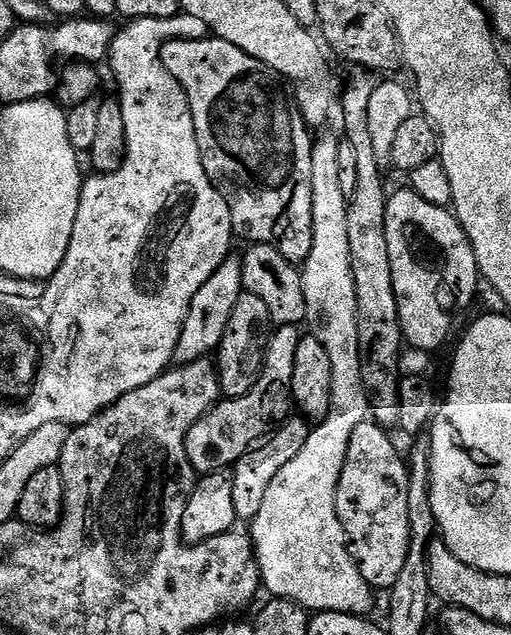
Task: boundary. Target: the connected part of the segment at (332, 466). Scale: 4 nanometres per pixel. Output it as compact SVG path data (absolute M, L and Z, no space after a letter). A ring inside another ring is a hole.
M323 134L314 139L311 147L311 159L313 160L313 248L309 252L307 261L302 263L301 273L303 275L303 285L305 286L305 296L307 297L307 318L315 321L317 334L321 344L325 344L325 352L329 352L329 364L333 364L333 384L331 385L331 407L329 412L323 417L323 421L312 429L309 440L305 440L305 448L277 472L277 477L273 479L273 484L269 484L269 492L265 492L265 501L261 503L261 512L257 514L254 522L250 523L249 541L255 552L255 565L257 573L261 579L261 586L264 591L268 590L275 598L285 598L287 602L296 602L308 612L337 612L338 614L358 614L360 616L370 615L370 610L375 606L376 591L361 576L357 564L351 559L351 551L347 548L347 537L343 531L341 520L335 511L337 504L337 484L341 480L341 468L345 468L345 456L349 456L349 440L353 440L353 431L357 424L368 421L369 407L367 405L367 393L365 384L361 380L361 352L359 351L359 341L355 333L357 332L357 288L353 288L353 266L349 260L349 232L347 231L347 204L349 199L341 192L340 169L338 164L338 146L340 139L334 138L331 134Z

